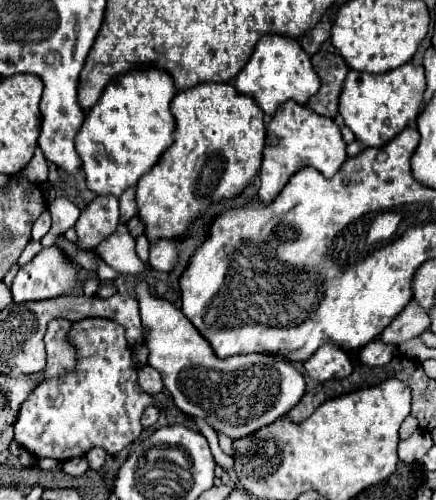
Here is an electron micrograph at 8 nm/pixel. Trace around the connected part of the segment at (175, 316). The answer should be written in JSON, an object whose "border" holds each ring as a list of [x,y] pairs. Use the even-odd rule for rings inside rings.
{"border":[[[146,282],[138,284],[136,294],[142,324],[148,328],[148,366],[160,372],[174,404],[184,414],[204,418],[214,430],[236,440],[288,414],[304,396],[302,374],[292,362],[270,354],[240,354],[220,360],[210,342],[186,320],[182,310],[162,298],[150,296]]]}

